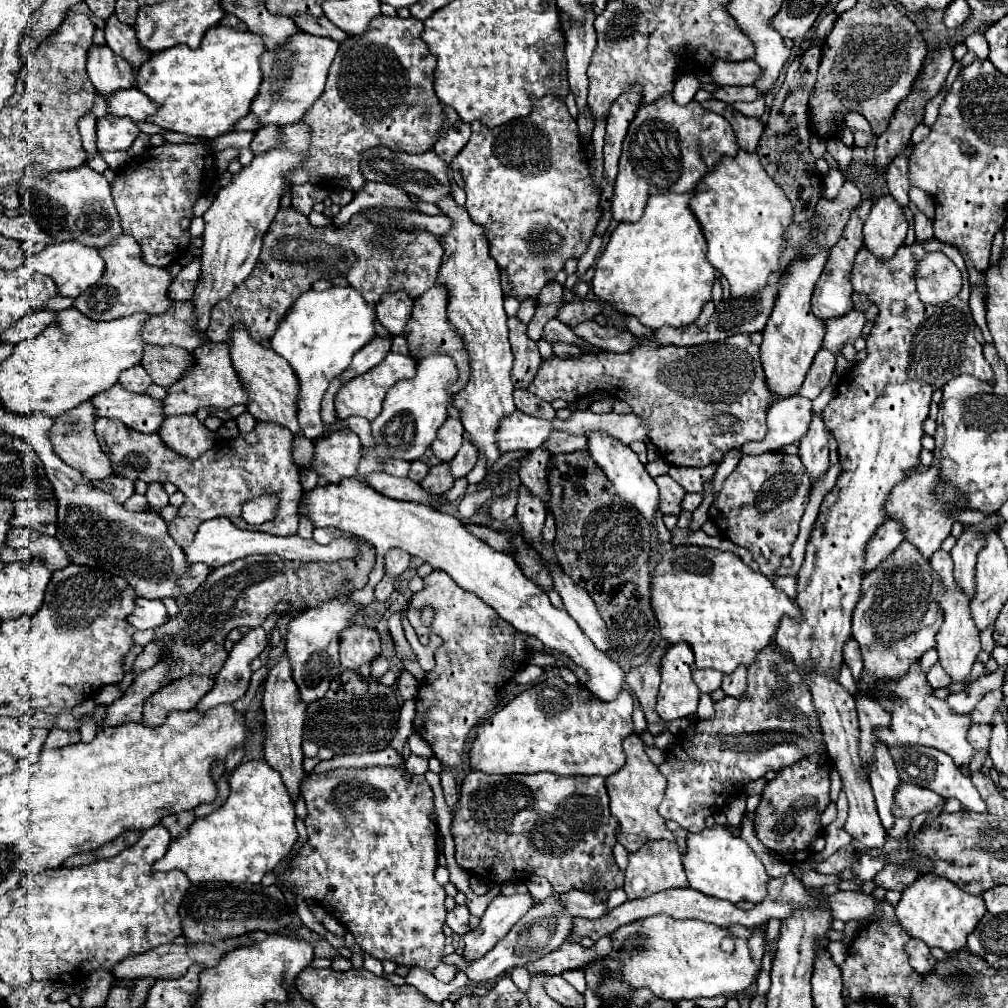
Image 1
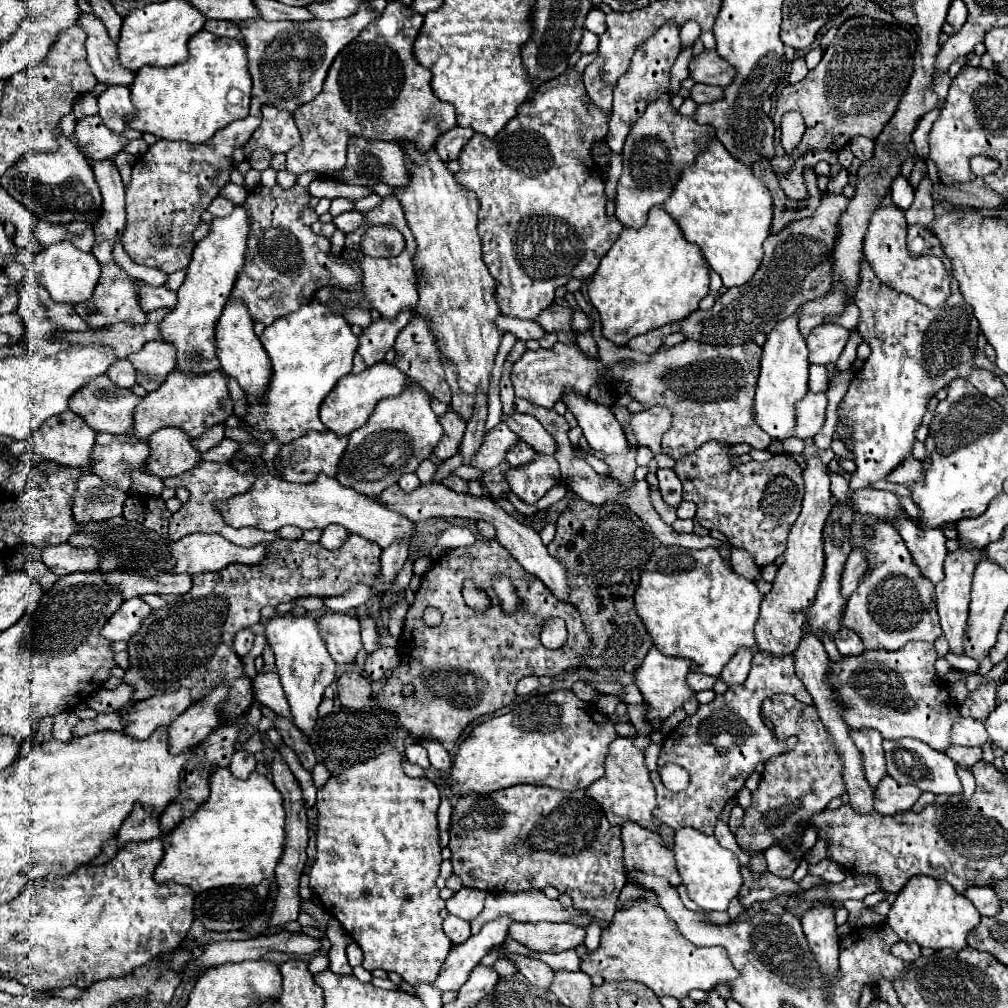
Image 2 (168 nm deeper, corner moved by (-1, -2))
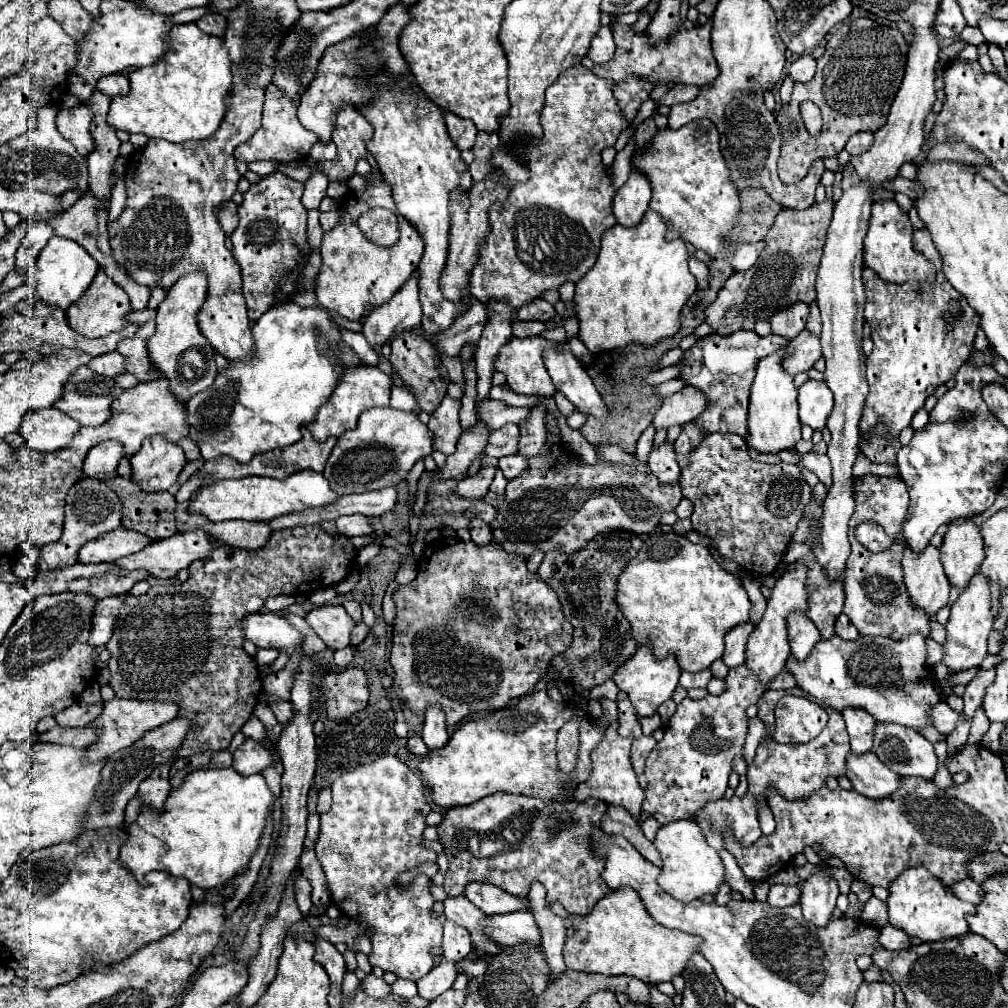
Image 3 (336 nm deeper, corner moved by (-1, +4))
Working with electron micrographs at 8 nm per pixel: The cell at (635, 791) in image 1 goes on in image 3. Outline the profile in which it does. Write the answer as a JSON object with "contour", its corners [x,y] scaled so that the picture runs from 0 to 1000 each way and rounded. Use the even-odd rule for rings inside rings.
{"contour":[[[608,716],[602,720],[602,728],[598,730],[598,736],[586,746],[588,754],[588,766],[582,776],[576,776],[570,782],[570,794],[580,794],[580,792],[594,792],[606,800],[618,800],[626,806],[626,810],[632,813],[636,808],[636,800],[640,794],[640,784],[634,780],[632,768],[626,760],[626,736],[628,732],[618,732],[612,726],[614,718]]]}

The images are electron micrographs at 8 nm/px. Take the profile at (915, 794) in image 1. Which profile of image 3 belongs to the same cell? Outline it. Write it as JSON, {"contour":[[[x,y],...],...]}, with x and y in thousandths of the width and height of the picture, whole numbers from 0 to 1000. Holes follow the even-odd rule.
{"contour":[[[842,748],[838,770],[846,776],[846,782],[852,788],[864,794],[876,794],[896,780],[896,772],[878,760],[868,748]]]}

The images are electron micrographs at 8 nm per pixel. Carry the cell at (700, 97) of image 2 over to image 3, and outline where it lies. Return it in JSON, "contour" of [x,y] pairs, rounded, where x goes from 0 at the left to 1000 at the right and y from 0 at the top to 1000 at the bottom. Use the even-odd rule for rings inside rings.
{"contour":[[[670,83],[658,97],[654,103],[660,105],[668,105],[668,103],[676,103],[676,101],[686,101],[689,99],[689,95],[693,93],[691,85],[684,85],[684,83]]]}

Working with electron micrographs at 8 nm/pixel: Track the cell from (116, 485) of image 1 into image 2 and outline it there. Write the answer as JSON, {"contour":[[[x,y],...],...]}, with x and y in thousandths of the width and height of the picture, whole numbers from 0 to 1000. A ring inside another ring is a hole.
{"contour":[[[84,468],[72,492],[72,514],[78,522],[88,518],[102,518],[114,512],[120,512],[122,498],[126,490],[102,480],[98,472]]]}

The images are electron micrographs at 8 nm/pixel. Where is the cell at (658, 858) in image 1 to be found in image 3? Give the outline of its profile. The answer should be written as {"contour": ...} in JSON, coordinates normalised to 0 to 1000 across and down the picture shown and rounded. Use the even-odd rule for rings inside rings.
{"contour":[[[602,802],[602,812],[598,813],[598,825],[600,827],[610,827],[610,829],[618,829],[622,831],[638,851],[642,851],[644,855],[648,855],[650,859],[658,859],[654,843],[650,841],[648,835],[644,835],[636,823],[636,819],[632,817],[632,813],[628,813],[628,810],[618,804],[618,802]]]}

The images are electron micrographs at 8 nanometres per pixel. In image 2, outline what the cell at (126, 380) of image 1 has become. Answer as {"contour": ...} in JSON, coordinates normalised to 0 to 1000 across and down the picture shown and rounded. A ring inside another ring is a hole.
{"contour":[[[116,357],[104,371],[118,385],[130,385],[134,381],[134,365],[128,357]]]}

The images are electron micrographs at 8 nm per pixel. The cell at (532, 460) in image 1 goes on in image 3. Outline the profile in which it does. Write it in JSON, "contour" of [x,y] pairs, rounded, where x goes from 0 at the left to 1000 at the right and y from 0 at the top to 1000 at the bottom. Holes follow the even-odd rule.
{"contour":[[[499,423],[495,427],[489,427],[487,438],[483,440],[483,452],[499,454],[513,450],[513,438],[515,438],[515,423]]]}

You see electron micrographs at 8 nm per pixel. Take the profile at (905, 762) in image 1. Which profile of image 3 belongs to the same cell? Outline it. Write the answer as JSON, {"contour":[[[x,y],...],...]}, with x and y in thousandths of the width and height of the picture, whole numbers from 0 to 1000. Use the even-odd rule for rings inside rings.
{"contour":[[[898,720],[868,722],[868,748],[874,756],[896,770],[914,770],[924,774],[932,762],[926,738]]]}

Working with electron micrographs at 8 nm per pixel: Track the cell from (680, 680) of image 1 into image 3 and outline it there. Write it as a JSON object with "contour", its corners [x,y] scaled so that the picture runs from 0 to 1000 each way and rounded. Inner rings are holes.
{"contour":[[[634,641],[634,645],[628,649],[628,653],[624,657],[620,657],[620,661],[616,661],[608,669],[608,675],[616,685],[620,685],[624,688],[624,694],[628,696],[632,710],[648,710],[652,706],[652,702],[666,692],[668,685],[672,683],[674,669],[676,669],[676,663],[668,649],[664,649],[660,655],[652,655],[644,641]]]}

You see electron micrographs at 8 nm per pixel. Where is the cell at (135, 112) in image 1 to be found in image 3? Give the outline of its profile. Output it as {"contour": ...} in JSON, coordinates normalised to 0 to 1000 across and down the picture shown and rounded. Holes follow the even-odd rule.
{"contour":[[[110,73],[106,77],[100,77],[96,81],[96,89],[114,97],[114,95],[124,95],[128,91],[128,77],[120,73]]]}

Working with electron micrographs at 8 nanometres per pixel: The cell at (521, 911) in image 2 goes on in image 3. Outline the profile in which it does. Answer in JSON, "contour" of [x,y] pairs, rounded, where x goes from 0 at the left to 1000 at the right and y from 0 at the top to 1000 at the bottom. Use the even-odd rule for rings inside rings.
{"contour":[[[467,875],[467,879],[463,879],[461,889],[475,899],[483,909],[491,909],[491,907],[503,907],[503,905],[515,905],[515,903],[525,903],[525,891],[517,891],[511,887],[505,887],[503,883],[489,879],[489,877],[481,877],[481,875]]]}

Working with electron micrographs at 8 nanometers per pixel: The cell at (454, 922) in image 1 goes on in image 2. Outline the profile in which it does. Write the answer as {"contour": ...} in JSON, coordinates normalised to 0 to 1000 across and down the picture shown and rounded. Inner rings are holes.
{"contour":[[[443,909],[439,913],[439,925],[449,937],[457,937],[467,929],[467,919],[465,919],[465,915],[461,915],[453,909]]]}

